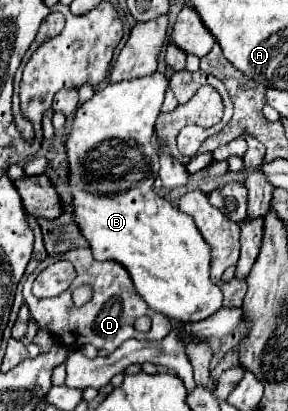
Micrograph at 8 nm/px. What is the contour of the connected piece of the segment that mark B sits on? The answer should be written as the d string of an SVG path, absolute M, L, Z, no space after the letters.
M154 73L152 77L106 85L96 91L90 101L78 105L64 141L68 155L68 183L74 221L88 241L94 259L120 263L130 273L138 295L154 311L172 321L196 323L208 319L222 307L222 291L210 281L210 247L200 237L192 217L174 209L154 191L154 181L158 177L158 153L152 147L152 135L166 87L166 77Z

